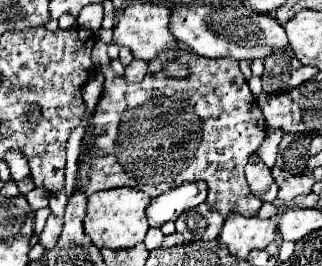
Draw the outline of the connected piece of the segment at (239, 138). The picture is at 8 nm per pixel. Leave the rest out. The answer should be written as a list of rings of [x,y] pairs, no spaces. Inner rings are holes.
[[[98,39],[92,51],[92,59],[96,67],[104,71],[106,83],[96,109],[94,137],[90,139],[90,149],[86,151],[84,161],[80,163],[80,189],[86,195],[92,195],[100,189],[136,187],[140,191],[146,191],[150,197],[158,197],[160,193],[178,187],[186,181],[202,179],[208,186],[206,202],[222,217],[226,217],[232,211],[238,211],[240,215],[256,215],[262,207],[262,201],[250,191],[244,167],[248,163],[248,157],[256,153],[256,149],[266,137],[266,123],[254,95],[246,85],[244,75],[238,69],[238,63],[234,59],[204,59],[196,53],[164,51],[160,59],[152,59],[148,63],[146,77],[140,83],[130,85],[122,77],[114,75],[114,71],[108,67],[106,47],[108,45]],[[176,59],[184,59],[188,77],[174,79],[164,75],[166,63]]]

